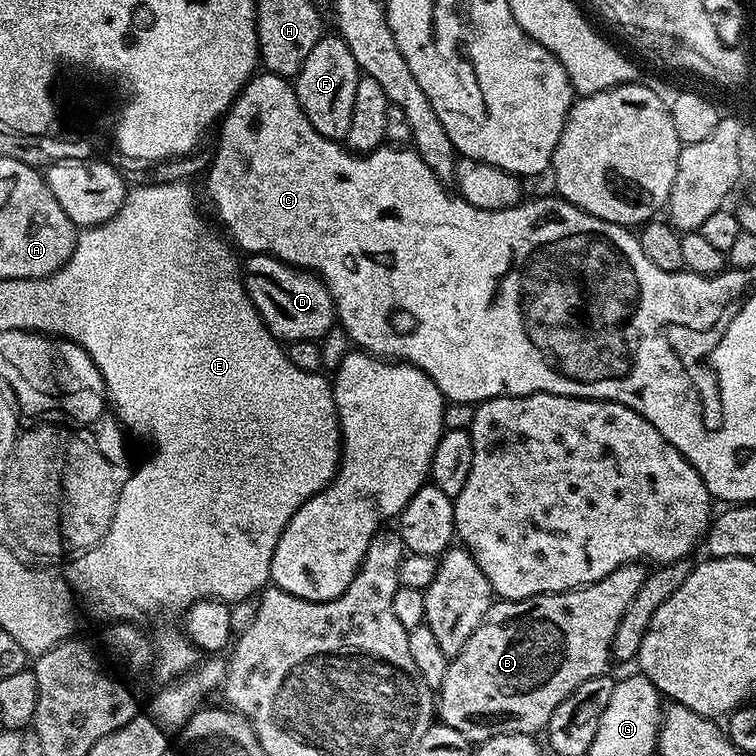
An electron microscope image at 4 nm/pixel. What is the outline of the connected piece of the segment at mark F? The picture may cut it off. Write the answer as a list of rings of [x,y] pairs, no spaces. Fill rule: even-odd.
[[[338,34],[321,35],[320,41],[306,54],[302,70],[294,77],[296,97],[300,109],[306,114],[310,126],[327,140],[343,141],[350,130],[350,118],[354,114],[354,90],[362,75],[360,67],[350,54],[350,46]]]

